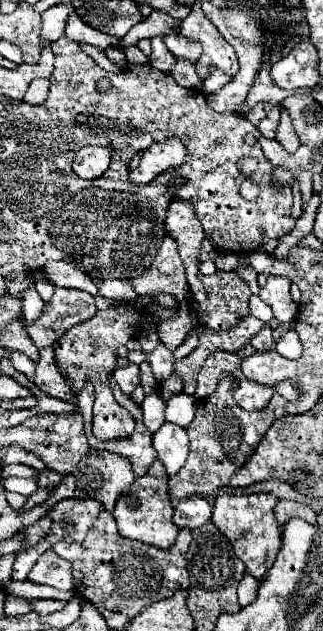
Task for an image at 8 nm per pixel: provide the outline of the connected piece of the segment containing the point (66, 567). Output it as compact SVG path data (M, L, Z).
M49 551L45 553L35 567L29 571L27 581L41 583L41 585L53 585L63 591L73 591L73 575L71 575L71 563L61 559L57 553Z

